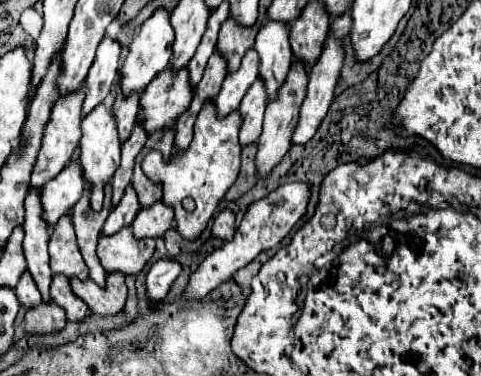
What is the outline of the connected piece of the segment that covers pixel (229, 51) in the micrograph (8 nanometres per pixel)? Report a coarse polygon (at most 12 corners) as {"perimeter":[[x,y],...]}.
{"perimeter":[[234,18],[222,24],[218,52],[228,72],[238,70],[264,22],[242,26]]}

